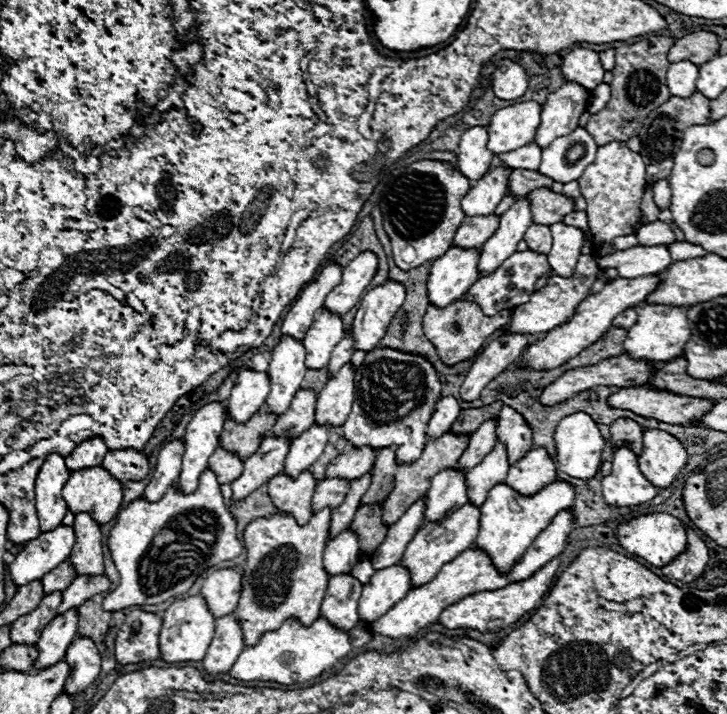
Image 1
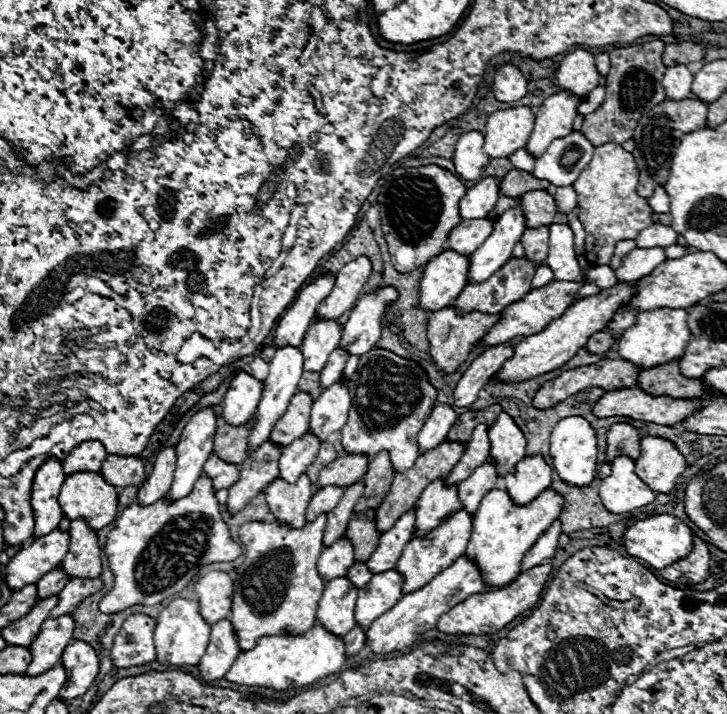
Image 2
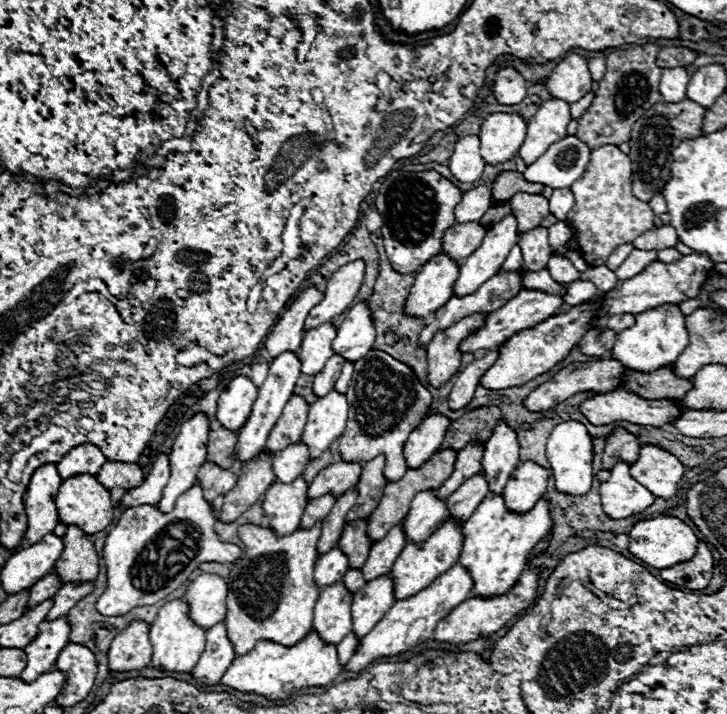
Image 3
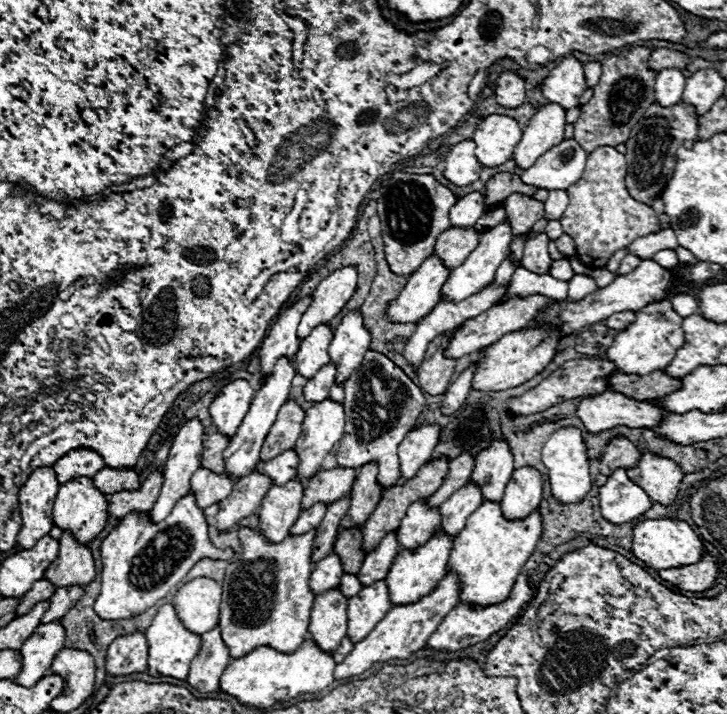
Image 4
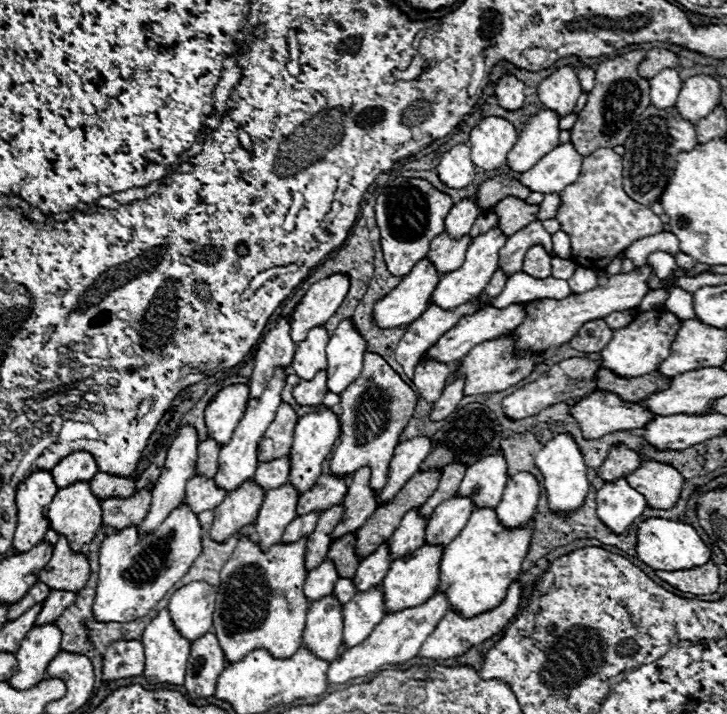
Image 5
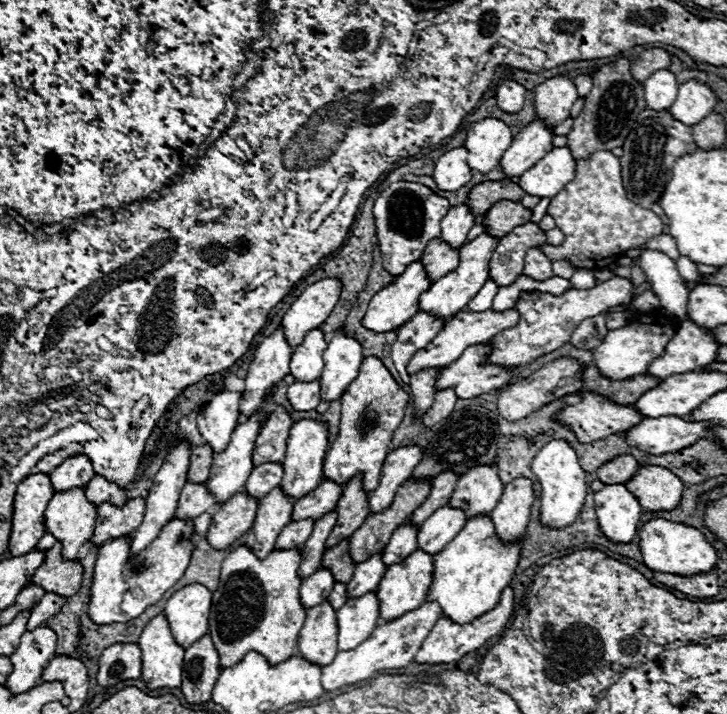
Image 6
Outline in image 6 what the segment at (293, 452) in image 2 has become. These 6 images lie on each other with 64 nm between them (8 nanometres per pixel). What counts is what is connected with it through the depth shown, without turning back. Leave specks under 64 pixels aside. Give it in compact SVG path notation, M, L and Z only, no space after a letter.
M280 462L274 464L260 464L250 474L250 480L246 480L244 490L256 498L264 498L272 488L278 488L284 476L284 468Z

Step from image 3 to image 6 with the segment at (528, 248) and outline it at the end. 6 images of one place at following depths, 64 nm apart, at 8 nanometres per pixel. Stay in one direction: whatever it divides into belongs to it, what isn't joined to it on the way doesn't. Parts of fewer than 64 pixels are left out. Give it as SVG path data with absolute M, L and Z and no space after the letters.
M530 248L530 252L526 254L524 274L534 280L548 280L554 276L550 260L546 260L546 254L540 248Z

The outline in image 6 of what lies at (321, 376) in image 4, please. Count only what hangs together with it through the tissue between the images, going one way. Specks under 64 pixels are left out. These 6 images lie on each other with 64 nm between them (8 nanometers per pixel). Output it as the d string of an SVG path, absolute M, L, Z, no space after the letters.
M314 380L310 384L294 382L288 386L288 400L296 410L312 410L320 404L320 382Z

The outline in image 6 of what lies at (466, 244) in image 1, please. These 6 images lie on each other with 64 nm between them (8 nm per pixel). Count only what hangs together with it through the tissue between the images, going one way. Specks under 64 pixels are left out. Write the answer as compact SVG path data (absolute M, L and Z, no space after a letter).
M440 238L430 240L430 244L426 246L426 256L420 262L426 264L428 276L432 280L438 280L446 272L458 268L458 264L460 264L460 248L452 248L450 244L446 244Z

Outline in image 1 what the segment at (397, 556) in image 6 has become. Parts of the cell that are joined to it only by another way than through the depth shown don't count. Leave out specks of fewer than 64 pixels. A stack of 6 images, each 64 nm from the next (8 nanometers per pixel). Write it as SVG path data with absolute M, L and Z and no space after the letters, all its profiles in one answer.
M446 468L432 478L432 484L426 494L426 522L440 520L442 514L460 508L468 502L466 494L466 472L456 468Z

